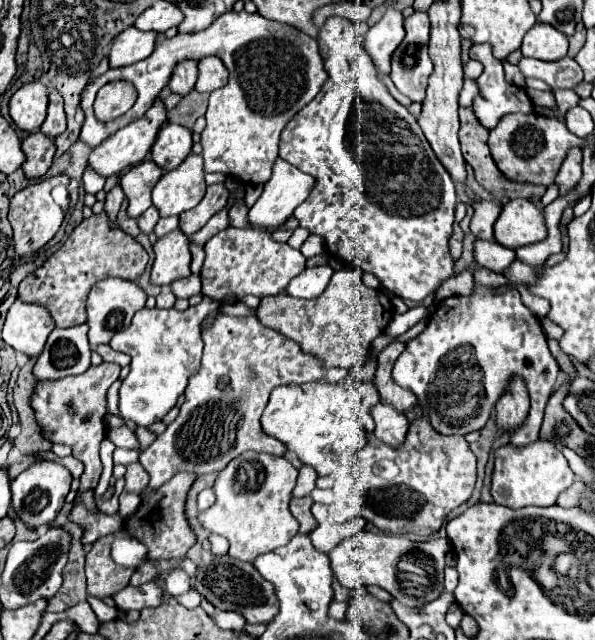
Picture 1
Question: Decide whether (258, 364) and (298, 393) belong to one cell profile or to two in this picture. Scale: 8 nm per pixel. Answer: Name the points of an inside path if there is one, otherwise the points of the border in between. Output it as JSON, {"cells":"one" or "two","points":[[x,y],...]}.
{"cells":"two","points":[[288,453],[287,447],[276,438],[265,434],[261,426],[261,418],[267,407],[271,392],[282,385],[318,381]]}

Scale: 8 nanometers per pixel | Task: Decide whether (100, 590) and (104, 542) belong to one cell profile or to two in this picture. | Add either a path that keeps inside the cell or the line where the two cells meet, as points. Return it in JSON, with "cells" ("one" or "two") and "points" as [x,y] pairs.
{"cells":"one","points":[[105,566]]}

